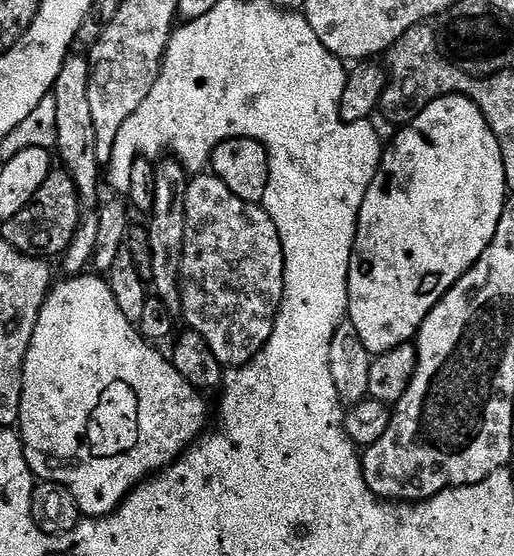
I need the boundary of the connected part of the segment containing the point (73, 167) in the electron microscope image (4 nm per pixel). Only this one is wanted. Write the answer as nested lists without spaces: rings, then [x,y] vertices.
[[[70,54],[63,63],[61,73],[53,88],[57,101],[58,141],[55,149],[63,161],[62,166],[71,174],[79,191],[80,202],[84,205],[96,203],[101,183],[101,164],[96,155],[96,130],[93,128],[93,115],[89,104],[89,83],[91,64],[86,56]]]

